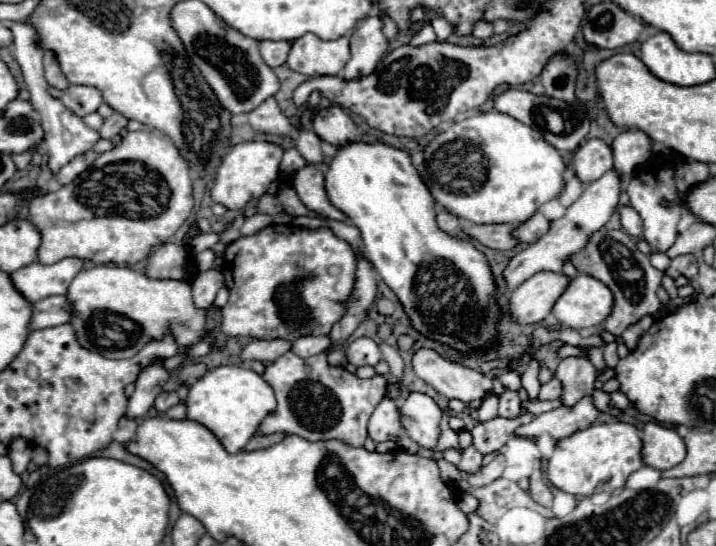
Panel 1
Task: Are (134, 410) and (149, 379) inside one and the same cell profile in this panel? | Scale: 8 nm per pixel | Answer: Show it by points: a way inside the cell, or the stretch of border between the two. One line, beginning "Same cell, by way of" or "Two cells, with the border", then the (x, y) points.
Same cell, by way of (147, 395)

